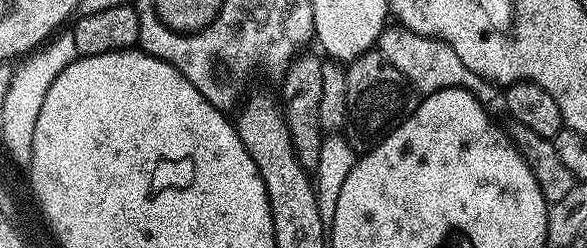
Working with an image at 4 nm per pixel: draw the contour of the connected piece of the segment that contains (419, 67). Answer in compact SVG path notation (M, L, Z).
M388 24L383 27L377 49L385 56L385 60L389 60L389 64L393 64L393 68L397 68L397 72L401 72L401 76L408 78L420 95L441 92L445 88L461 88L476 98L488 114L499 116L499 113L502 115L506 111L507 96L504 87L497 82L485 80L485 76L477 76L477 72L468 68L461 56L457 56L457 52L453 52L453 48L449 48L449 44L439 38L421 36L404 26Z

